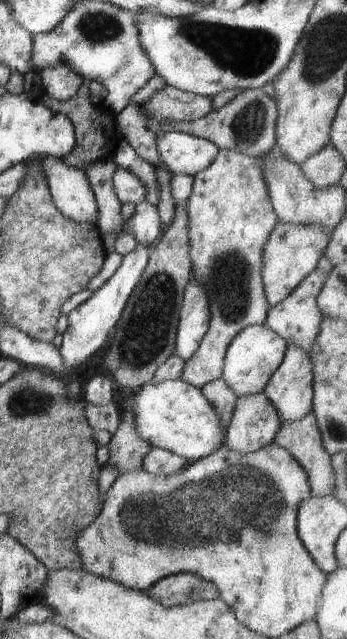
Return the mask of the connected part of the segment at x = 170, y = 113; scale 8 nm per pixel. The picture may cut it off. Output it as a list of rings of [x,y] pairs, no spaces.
[[[167,85],[141,105],[145,119],[155,116],[169,122],[192,122],[213,112],[213,97],[198,96]]]

